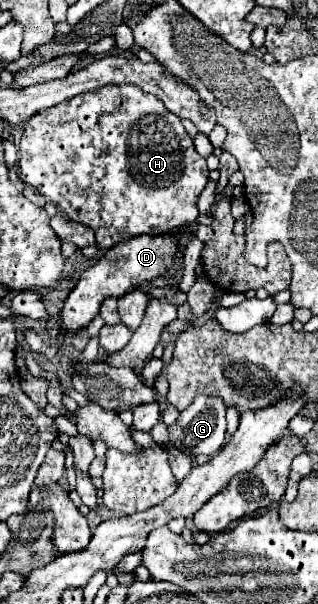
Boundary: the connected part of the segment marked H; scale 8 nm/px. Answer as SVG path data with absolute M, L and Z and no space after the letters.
M108 84L100 90L94 92L84 92L78 94L70 100L64 100L48 110L36 112L24 128L22 134L22 142L20 142L20 178L24 184L34 186L40 194L44 194L48 200L52 200L58 206L58 212L62 212L68 220L72 222L80 222L84 226L90 226L96 234L96 244L100 248L112 248L114 244L130 238L130 236L138 236L138 234L162 234L162 232L170 232L182 224L192 224L198 218L198 196L204 190L206 182L208 182L208 174L210 170L206 168L206 160L194 150L192 138L188 136L188 132L184 130L182 122L178 116L174 116L170 110L164 108L164 104L154 96L154 94L146 94L142 92L138 86L134 84L126 84L126 86L114 86Z

